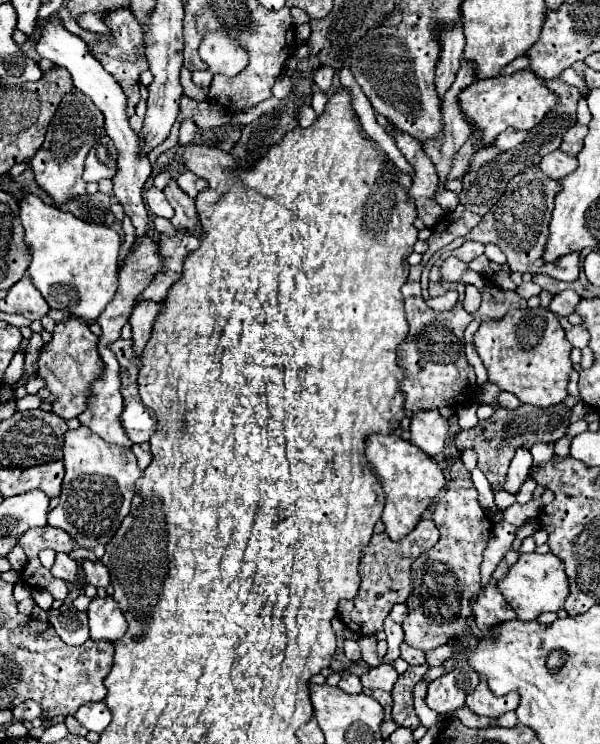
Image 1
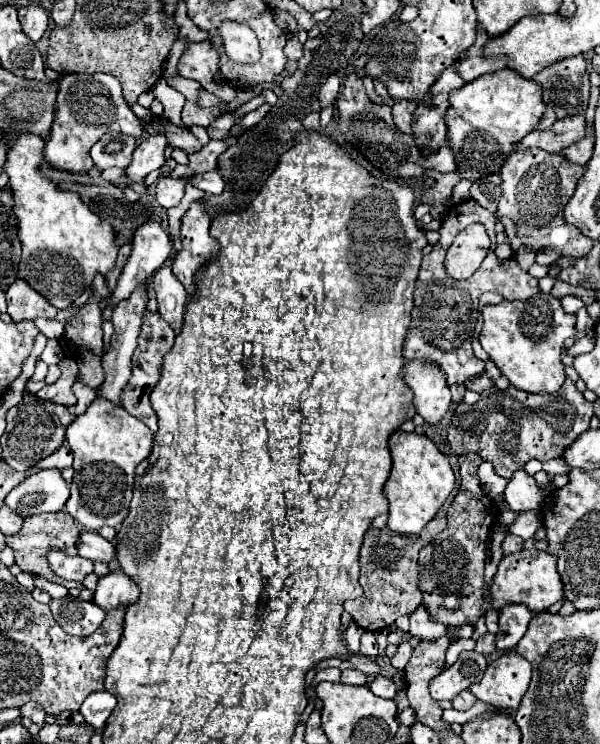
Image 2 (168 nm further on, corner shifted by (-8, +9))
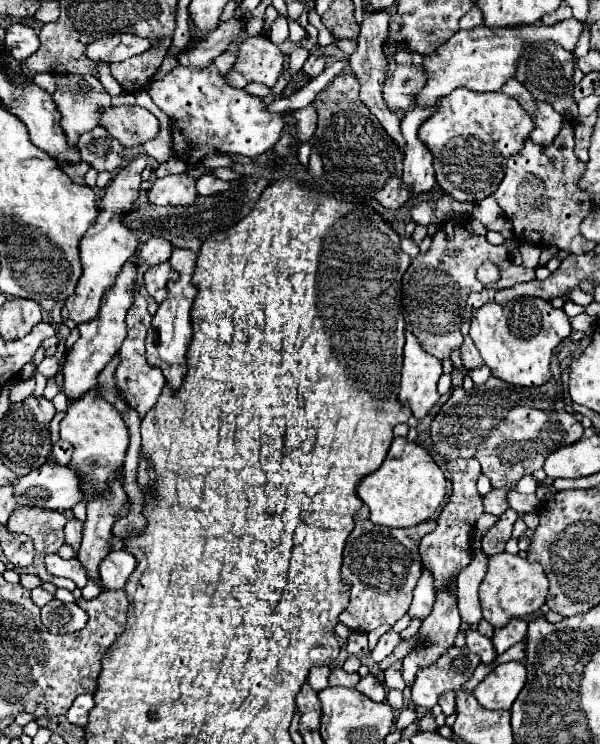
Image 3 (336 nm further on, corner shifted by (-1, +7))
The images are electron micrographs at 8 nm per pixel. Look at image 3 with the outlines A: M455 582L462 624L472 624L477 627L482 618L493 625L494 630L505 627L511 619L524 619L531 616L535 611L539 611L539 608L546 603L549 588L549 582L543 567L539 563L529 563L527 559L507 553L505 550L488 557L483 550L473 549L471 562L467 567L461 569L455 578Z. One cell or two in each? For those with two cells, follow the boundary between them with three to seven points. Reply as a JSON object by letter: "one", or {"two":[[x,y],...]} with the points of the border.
{"A":{"two":[[488,557],[487,570],[477,590],[482,618]]}}

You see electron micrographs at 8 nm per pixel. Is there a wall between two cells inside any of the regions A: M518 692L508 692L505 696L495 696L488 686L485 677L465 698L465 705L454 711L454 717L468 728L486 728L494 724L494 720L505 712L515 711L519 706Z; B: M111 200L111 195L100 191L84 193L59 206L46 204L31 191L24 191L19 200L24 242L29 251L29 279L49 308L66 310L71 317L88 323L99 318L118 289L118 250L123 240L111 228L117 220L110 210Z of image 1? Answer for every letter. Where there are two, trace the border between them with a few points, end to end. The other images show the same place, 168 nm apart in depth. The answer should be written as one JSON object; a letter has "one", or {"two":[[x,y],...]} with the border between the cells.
{"A":{"two":[[465,705],[474,712],[493,720]]},"B":{"two":[[57,206],[85,221],[100,223],[110,227]]}}

